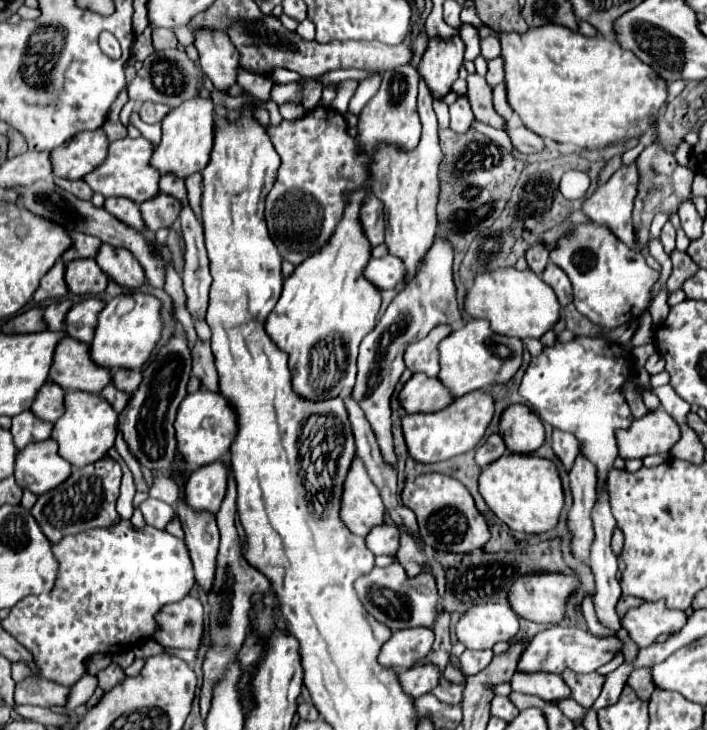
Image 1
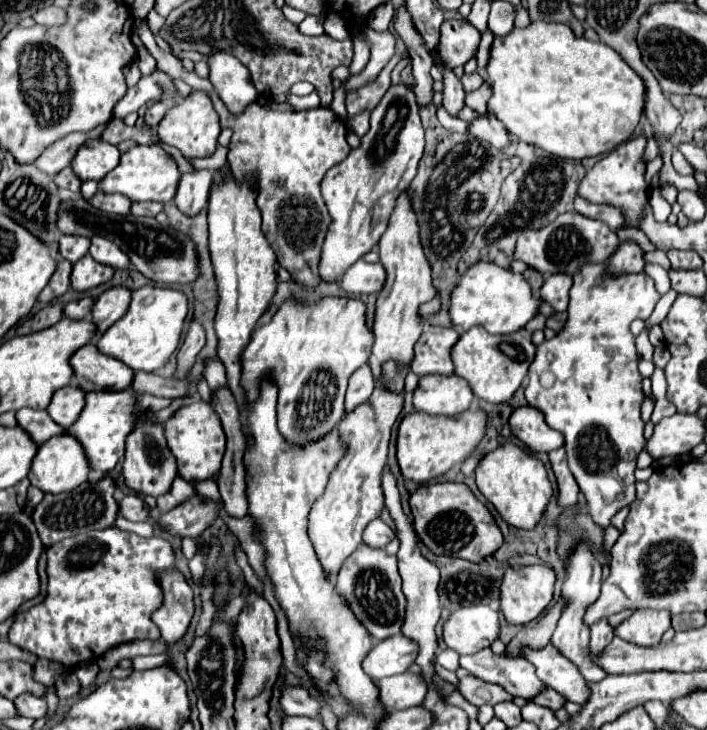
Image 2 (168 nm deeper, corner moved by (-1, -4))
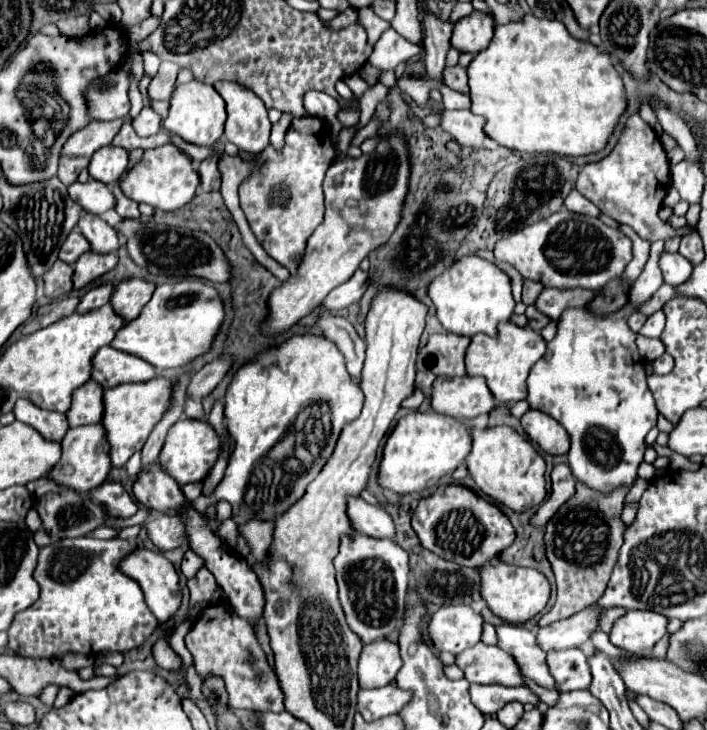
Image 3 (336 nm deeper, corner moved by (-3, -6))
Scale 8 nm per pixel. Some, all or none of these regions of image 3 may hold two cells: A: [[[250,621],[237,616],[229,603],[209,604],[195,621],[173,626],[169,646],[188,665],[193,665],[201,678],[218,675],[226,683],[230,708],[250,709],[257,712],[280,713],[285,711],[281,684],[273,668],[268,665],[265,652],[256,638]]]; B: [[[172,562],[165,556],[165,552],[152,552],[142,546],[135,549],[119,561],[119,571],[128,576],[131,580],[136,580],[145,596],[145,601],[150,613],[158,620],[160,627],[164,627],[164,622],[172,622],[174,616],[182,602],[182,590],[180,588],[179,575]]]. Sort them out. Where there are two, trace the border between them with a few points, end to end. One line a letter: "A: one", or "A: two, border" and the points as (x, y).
A: two, border (192, 622), (185, 635), (184, 644), (191, 655), (193, 664)
B: one

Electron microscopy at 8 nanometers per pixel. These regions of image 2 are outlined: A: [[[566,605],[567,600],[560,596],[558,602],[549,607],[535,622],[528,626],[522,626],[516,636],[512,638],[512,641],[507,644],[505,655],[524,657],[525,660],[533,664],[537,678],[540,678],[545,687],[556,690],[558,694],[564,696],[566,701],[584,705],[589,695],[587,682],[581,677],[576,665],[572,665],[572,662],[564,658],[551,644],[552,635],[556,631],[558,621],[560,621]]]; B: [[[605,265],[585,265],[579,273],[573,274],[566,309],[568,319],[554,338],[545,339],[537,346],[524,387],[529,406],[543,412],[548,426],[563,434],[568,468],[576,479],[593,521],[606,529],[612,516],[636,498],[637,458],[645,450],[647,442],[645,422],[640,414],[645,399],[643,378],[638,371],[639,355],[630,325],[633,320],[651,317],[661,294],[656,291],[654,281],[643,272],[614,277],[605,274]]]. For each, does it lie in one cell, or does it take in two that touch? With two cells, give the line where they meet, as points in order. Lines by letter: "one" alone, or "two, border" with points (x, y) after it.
A: two, border (550, 644), (538, 647), (524, 645), (520, 649), (521, 655)
B: one

